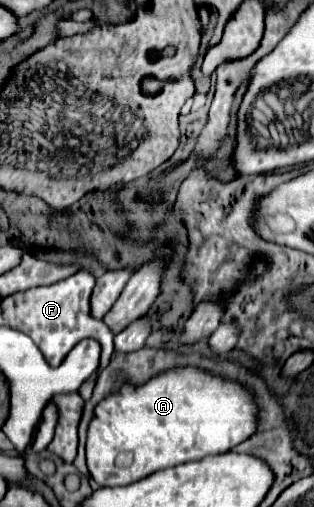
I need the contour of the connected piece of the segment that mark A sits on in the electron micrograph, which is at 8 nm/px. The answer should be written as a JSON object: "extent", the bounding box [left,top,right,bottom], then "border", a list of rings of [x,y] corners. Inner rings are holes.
{"extent":[86,367,256,487],"border":[[[180,367],[152,377],[146,385],[122,387],[120,393],[108,395],[108,399],[100,401],[94,409],[94,419],[88,429],[86,441],[86,461],[92,479],[98,485],[116,487],[130,485],[148,477],[154,471],[176,467],[188,461],[204,459],[208,455],[218,455],[230,451],[236,443],[248,439],[252,431],[256,431],[256,405],[252,395],[238,383],[224,381],[206,371],[194,367]],[[132,453],[132,465],[120,467],[120,455]]]}

